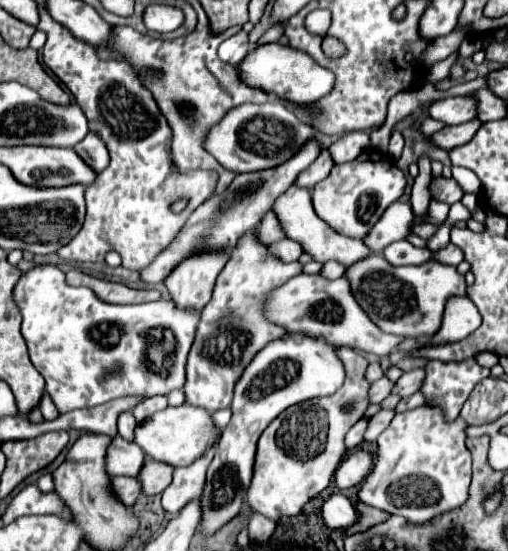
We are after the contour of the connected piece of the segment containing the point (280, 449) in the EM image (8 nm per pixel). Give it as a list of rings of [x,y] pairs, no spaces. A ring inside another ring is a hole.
[[[341,347],[337,353],[345,367],[345,383],[333,395],[285,409],[259,437],[255,477],[247,489],[247,503],[253,511],[271,517],[273,521],[299,515],[305,503],[329,485],[331,475],[345,455],[343,437],[367,409],[367,389],[371,385],[365,379],[367,359],[349,347]],[[343,405],[351,405],[351,411],[345,411]]]

